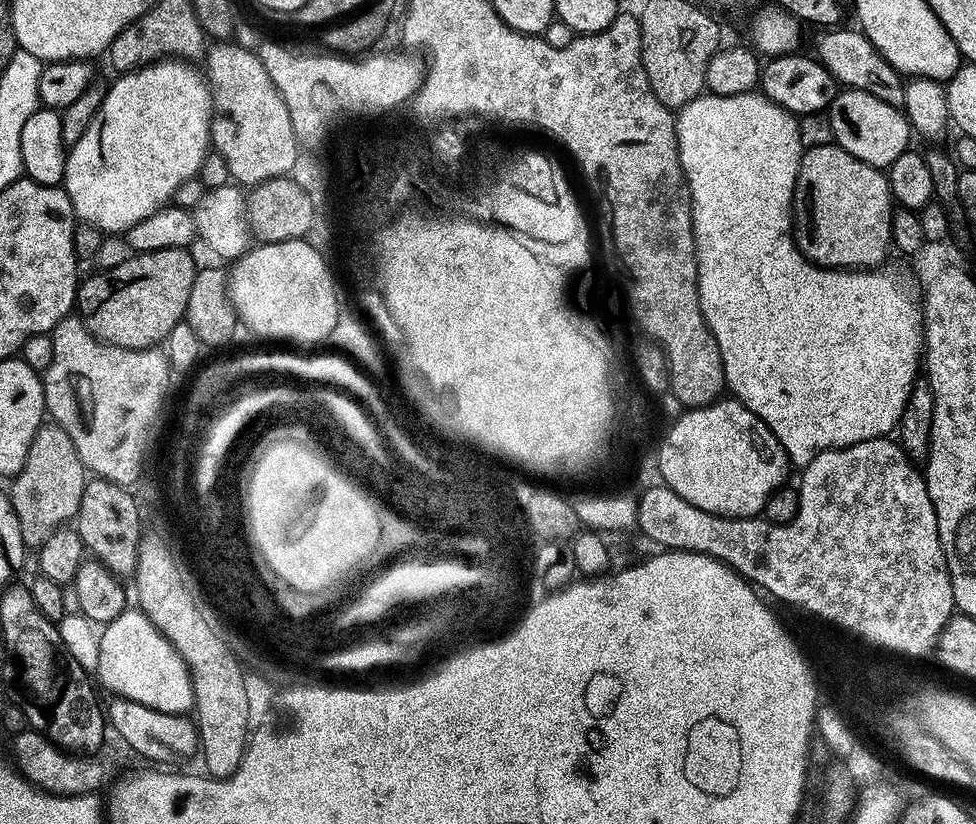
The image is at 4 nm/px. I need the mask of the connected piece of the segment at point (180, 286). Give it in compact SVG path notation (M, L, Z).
M185 248L135 253L122 265L83 279L77 289L76 306L92 336L124 349L151 348L163 343L176 323L183 321L190 298L198 271L190 253Z

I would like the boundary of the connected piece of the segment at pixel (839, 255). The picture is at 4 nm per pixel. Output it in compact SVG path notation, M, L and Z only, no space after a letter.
M833 142L800 153L792 195L792 218L800 253L822 268L875 270L893 251L894 201L887 175Z

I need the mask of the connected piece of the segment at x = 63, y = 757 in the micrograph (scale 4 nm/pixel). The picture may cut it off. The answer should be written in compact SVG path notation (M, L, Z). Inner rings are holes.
M35 730L18 733L11 737L10 743L12 743L10 760L16 771L44 792L58 796L82 796L95 793L100 790L96 788L103 789L109 783L108 775L111 774L112 768L106 761L99 760L101 758L99 755L69 754Z

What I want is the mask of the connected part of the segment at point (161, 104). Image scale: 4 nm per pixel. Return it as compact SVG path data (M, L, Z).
M183 58L157 60L117 75L117 80L103 93L100 109L78 142L67 149L64 162L62 187L83 223L92 224L105 234L127 233L129 228L165 207L179 188L199 173L196 171L210 153L214 107L209 78L196 66Z

